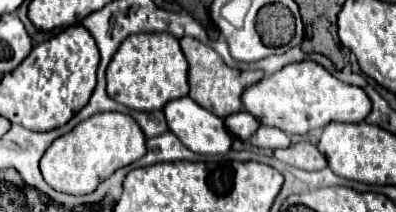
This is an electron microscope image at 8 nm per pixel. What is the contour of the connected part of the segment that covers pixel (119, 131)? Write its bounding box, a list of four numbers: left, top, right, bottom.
[40,113,146,195]

